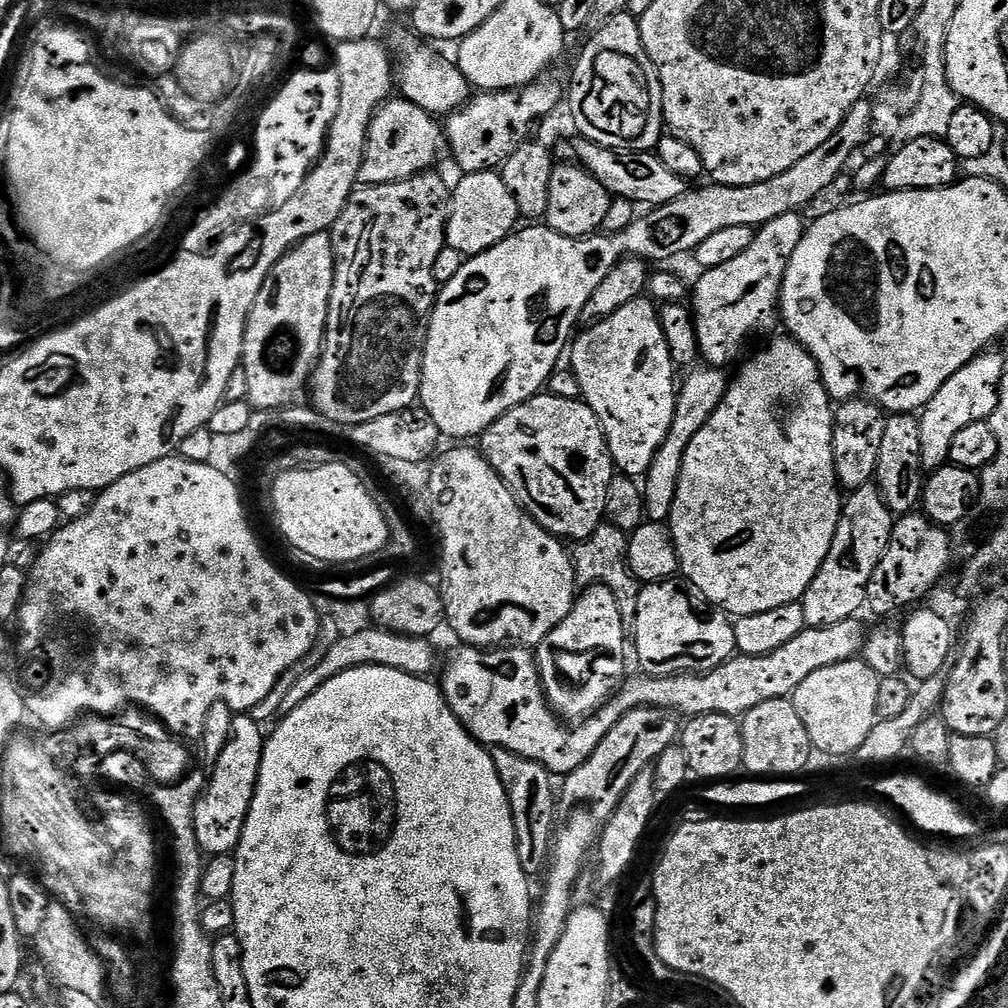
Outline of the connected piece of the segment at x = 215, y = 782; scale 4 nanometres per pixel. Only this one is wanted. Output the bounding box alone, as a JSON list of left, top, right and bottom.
[194,714,266,857]

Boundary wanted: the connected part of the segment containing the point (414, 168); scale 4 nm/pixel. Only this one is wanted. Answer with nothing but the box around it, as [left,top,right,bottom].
[360,98,446,184]

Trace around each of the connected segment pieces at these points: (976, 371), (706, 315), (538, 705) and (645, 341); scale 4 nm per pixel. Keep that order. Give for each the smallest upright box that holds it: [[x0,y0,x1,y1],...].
[[919,350,1006,470],[690,212,806,363],[442,618,866,777],[570,298,678,477]]

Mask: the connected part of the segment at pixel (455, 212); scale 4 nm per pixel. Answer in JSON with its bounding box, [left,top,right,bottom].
[446,171,522,258]

